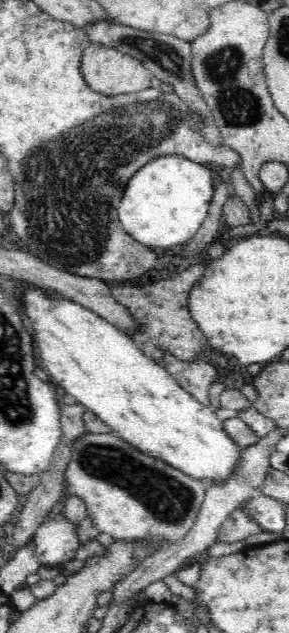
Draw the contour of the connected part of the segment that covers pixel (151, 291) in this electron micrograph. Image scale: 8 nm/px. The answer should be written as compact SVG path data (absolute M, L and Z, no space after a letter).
M204 264L190 265L179 275L173 278L164 277L161 281L152 285L142 286L118 286L112 288L112 296L121 304L124 305L133 319L138 323L138 330L135 330L130 338L143 350L155 363L163 366L163 357L170 353L181 361L197 361L209 347L209 341L204 336L204 333L199 329L199 326L193 319L189 311L189 293L199 281L202 281L205 273Z

